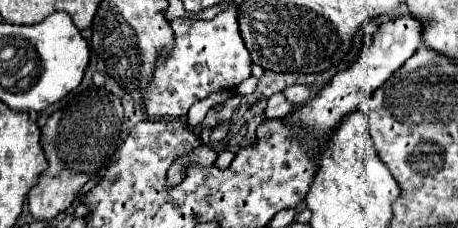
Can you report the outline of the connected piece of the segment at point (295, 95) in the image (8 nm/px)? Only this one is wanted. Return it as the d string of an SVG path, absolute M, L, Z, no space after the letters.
M291 85L291 87L287 87L283 93L285 93L287 101L291 101L293 105L299 105L299 103L303 103L303 101L309 99L311 89L313 89L311 85Z

